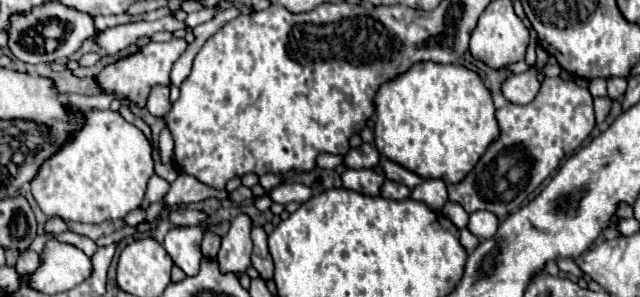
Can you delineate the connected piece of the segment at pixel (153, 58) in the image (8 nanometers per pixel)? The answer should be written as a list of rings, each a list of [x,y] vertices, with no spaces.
[[[170,39],[166,43],[148,43],[146,47],[142,47],[140,51],[136,51],[134,55],[128,55],[108,67],[104,67],[94,81],[98,83],[102,93],[108,95],[124,95],[126,99],[130,99],[134,105],[138,107],[146,107],[148,95],[152,91],[154,85],[170,85],[170,69],[176,63],[176,59],[186,51],[188,43],[184,39]]]

